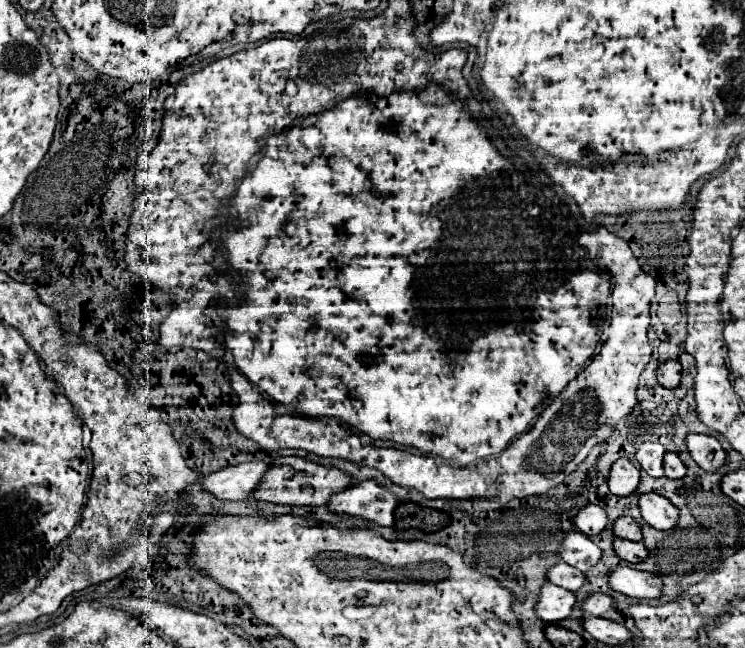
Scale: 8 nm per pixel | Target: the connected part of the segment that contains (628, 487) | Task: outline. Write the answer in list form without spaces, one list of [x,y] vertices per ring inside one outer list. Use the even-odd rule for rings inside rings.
[[[620,458],[612,464],[608,486],[610,492],[616,496],[632,496],[640,484],[640,470],[628,458]]]

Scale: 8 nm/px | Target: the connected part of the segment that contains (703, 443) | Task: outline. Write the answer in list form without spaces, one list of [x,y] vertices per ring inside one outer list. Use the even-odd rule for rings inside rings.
[[[688,434],[686,438],[688,450],[694,462],[706,472],[718,472],[726,466],[726,452],[722,450],[720,442],[712,436],[704,434]]]

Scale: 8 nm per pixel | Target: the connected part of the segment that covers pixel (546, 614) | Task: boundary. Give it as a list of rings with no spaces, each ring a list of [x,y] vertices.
[[[546,582],[542,586],[536,612],[538,612],[538,618],[542,618],[544,622],[558,622],[572,614],[574,604],[576,604],[574,592],[568,592],[556,584]]]

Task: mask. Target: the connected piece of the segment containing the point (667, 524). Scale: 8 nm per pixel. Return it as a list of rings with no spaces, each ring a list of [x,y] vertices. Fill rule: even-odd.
[[[640,494],[640,514],[656,530],[672,530],[676,528],[678,520],[678,508],[672,506],[670,500],[666,500],[660,494]]]

